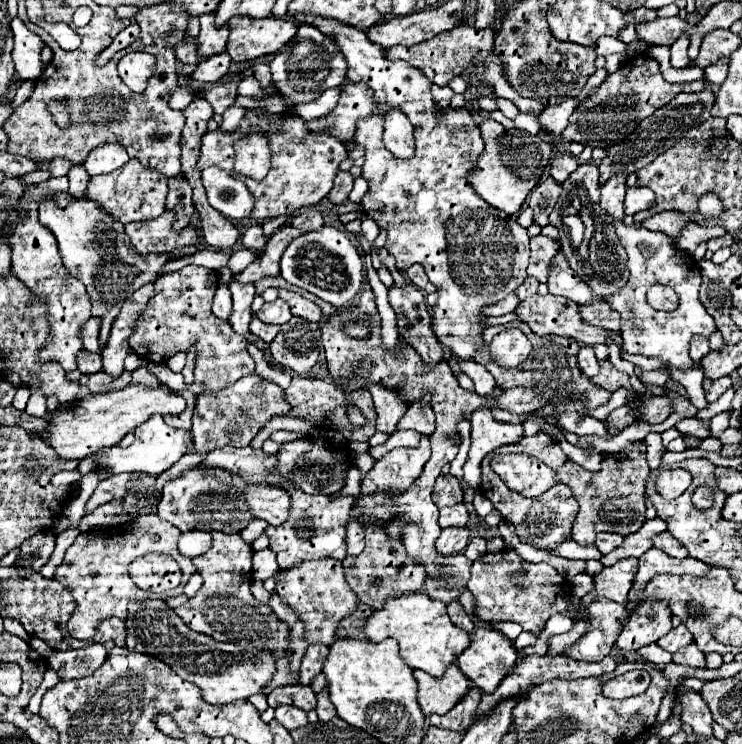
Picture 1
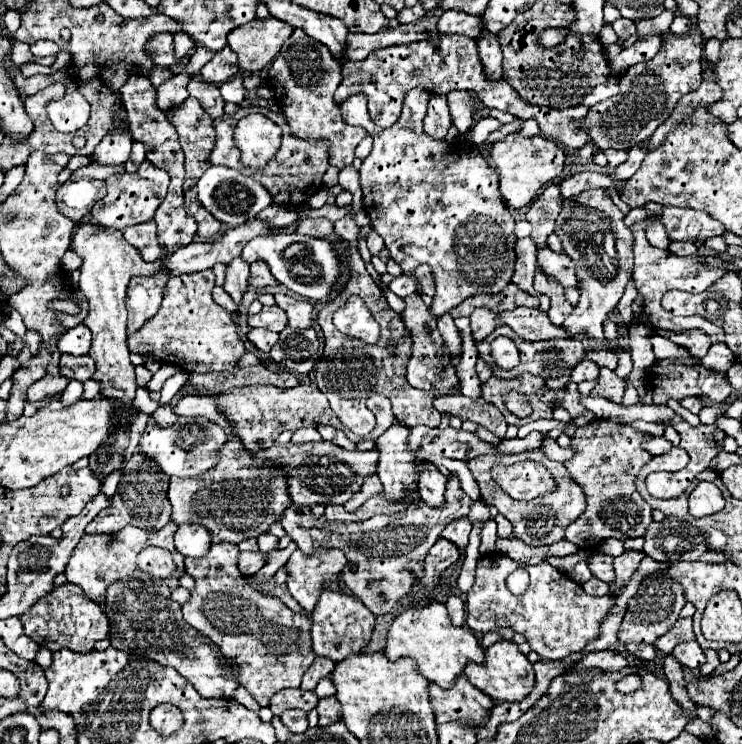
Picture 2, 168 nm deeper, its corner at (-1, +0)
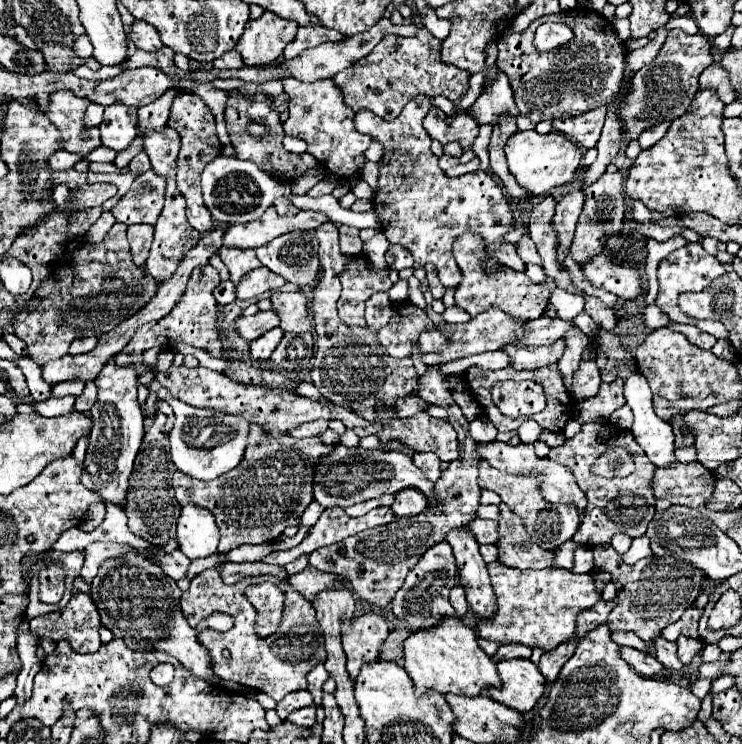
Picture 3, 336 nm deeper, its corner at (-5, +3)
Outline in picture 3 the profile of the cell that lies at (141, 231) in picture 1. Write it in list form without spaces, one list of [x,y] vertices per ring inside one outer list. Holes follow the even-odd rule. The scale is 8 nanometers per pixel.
[[[131,225],[127,231],[127,239],[133,253],[133,263],[143,267],[151,249],[153,241],[153,227],[151,225]]]

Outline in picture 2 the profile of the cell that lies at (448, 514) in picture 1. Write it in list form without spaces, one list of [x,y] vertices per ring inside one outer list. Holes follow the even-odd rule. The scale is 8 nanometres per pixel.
[[[465,516],[465,518],[457,518],[457,522],[449,522],[449,526],[445,526],[441,536],[455,542],[459,546],[459,550],[463,552],[469,542],[469,532],[471,532],[471,522]]]

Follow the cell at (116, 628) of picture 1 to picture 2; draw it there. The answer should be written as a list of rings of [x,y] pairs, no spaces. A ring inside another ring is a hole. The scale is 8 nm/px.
[[[65,582],[63,586],[53,586],[53,590],[39,598],[39,602],[35,602],[33,608],[21,614],[19,620],[25,628],[25,634],[51,652],[63,648],[75,652],[91,652],[97,640],[109,638],[107,614],[101,610],[99,604],[85,598],[85,592],[71,582]]]

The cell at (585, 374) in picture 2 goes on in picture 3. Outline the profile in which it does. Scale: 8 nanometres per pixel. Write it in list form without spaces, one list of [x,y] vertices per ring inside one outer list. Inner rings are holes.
[[[581,361],[579,369],[573,373],[573,385],[571,385],[571,393],[575,395],[575,399],[583,401],[597,395],[599,385],[601,377],[595,361]]]

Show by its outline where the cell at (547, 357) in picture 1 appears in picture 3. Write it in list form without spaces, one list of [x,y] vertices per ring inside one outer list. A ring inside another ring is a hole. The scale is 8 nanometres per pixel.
[[[555,341],[545,347],[515,347],[505,345],[503,351],[511,357],[511,367],[515,369],[539,369],[549,363],[557,363],[565,351],[565,341]]]

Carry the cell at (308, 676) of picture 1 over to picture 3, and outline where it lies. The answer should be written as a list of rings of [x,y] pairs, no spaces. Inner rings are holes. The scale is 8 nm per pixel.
[[[319,663],[317,667],[313,667],[313,671],[307,675],[307,681],[309,681],[309,687],[307,691],[313,695],[313,701],[315,705],[321,705],[321,697],[323,697],[323,683],[329,679],[329,673],[325,671],[325,667]]]

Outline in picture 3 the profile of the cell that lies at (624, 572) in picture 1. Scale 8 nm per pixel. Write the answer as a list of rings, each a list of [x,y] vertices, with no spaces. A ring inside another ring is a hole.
[[[641,535],[641,537],[635,537],[635,539],[633,539],[633,545],[631,545],[631,549],[623,555],[623,561],[629,563],[629,565],[633,565],[633,563],[637,563],[639,559],[649,557],[649,555],[653,555],[653,553],[651,553],[651,547],[649,547],[649,537],[647,537],[647,535]]]

